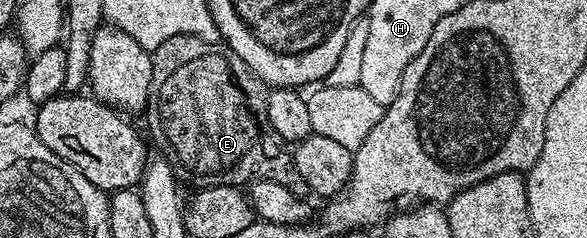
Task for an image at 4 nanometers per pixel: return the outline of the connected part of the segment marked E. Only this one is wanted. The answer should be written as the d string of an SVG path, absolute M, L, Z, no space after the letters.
M197 36L166 38L166 42L151 49L151 53L152 85L146 105L148 128L182 172L184 167L185 174L192 176L197 189L223 184L248 186L253 180L269 180L286 186L299 196L309 195L306 182L296 169L293 153L280 139L274 126L270 126L266 114L268 97L265 85L249 72L246 62L242 62L238 54L234 54L223 43Z

